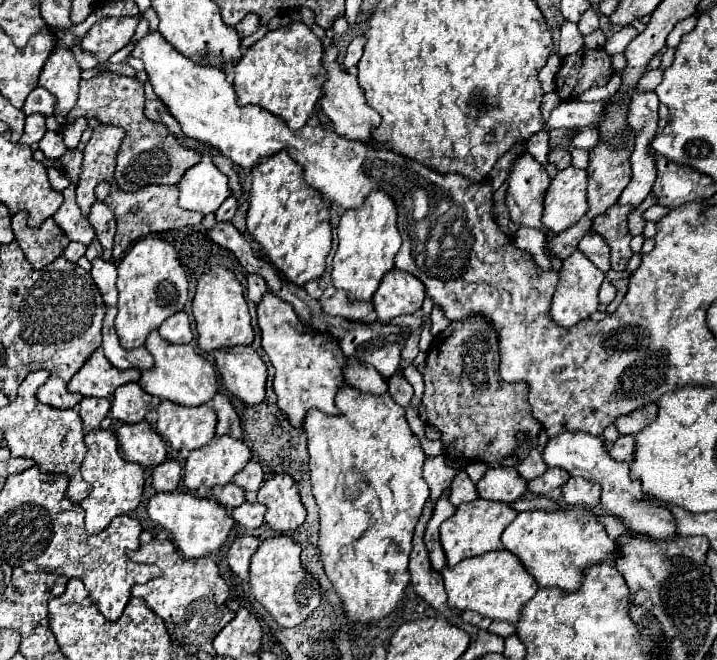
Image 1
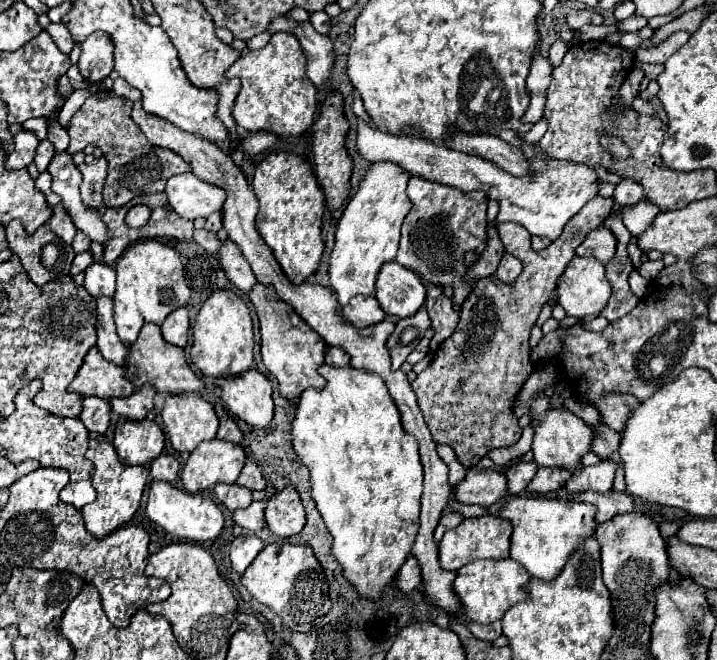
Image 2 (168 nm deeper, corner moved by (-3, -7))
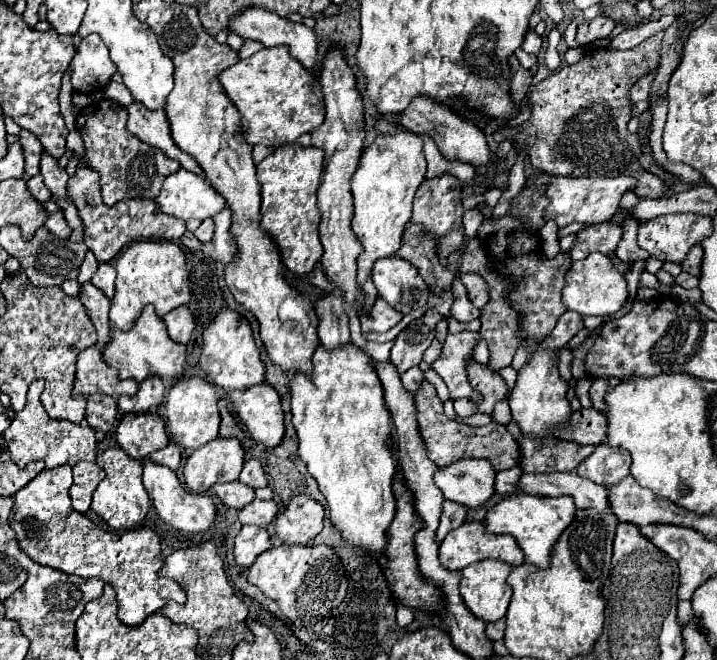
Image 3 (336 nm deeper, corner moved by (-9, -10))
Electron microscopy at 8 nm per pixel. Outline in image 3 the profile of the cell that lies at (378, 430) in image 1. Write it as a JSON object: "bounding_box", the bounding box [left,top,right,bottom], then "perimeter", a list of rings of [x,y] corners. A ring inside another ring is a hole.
{"bounding_box":[290,344,396,560],"perimeter":[[[354,344],[338,346],[338,350],[318,346],[312,356],[312,366],[312,376],[296,372],[290,382],[292,424],[300,440],[298,456],[306,462],[308,472],[316,478],[320,492],[326,496],[334,528],[342,538],[368,550],[374,560],[380,560],[380,554],[386,550],[386,530],[396,512],[396,498],[392,492],[396,460],[386,444],[392,436],[392,420],[384,404],[384,392],[374,370],[374,360]]]}

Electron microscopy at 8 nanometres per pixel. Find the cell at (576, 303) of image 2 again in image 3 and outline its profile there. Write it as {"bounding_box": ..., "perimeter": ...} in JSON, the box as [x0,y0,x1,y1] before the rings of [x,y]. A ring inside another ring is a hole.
{"bounding_box":[562,252,628,316],"perimeter":[[[594,252],[584,260],[572,262],[566,274],[566,286],[562,290],[562,300],[568,310],[574,310],[582,316],[610,316],[622,308],[626,298],[628,298],[626,280],[610,262],[608,256]]]}

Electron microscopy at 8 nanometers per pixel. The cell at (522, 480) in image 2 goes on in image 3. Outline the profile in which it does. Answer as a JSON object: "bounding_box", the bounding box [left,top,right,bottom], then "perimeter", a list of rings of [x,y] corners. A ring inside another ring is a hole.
{"bounding_box":[494,466,522,496],"perimeter":[[[516,466],[516,468],[510,468],[510,470],[502,470],[502,472],[496,472],[496,480],[494,480],[494,490],[502,496],[510,496],[516,492],[516,482],[520,478],[522,470]]]}

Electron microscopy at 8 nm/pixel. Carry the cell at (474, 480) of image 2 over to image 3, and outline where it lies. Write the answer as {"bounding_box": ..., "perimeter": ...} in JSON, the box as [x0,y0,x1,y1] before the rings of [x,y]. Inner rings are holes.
{"bounding_box":[434,460,494,508],"perimeter":[[[458,460],[438,468],[434,482],[446,500],[466,508],[482,506],[494,494],[494,468],[486,460]]]}

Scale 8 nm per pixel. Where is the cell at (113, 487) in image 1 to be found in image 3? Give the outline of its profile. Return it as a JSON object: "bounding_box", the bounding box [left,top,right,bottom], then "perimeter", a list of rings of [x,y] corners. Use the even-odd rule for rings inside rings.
{"bounding_box":[92,448,150,530],"perimeter":[[[110,448],[98,456],[98,466],[106,470],[106,480],[102,480],[92,496],[92,510],[104,518],[114,530],[134,528],[148,512],[150,500],[142,484],[142,462],[130,458],[122,448]]]}

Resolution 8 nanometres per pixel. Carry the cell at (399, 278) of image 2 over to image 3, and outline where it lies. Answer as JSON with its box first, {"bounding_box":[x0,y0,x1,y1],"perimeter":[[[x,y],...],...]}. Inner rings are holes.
{"bounding_box":[372,256,428,314],"perimeter":[[[398,256],[380,258],[372,266],[372,280],[392,308],[408,314],[414,308],[424,308],[428,300],[428,284],[420,278],[414,266]]]}

